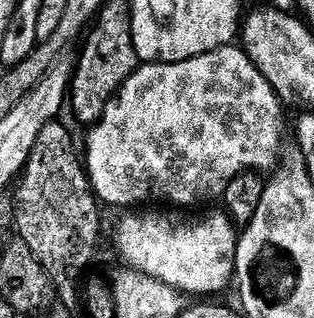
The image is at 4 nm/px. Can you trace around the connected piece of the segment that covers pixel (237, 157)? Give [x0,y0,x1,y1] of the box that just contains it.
[84,43,283,205]

